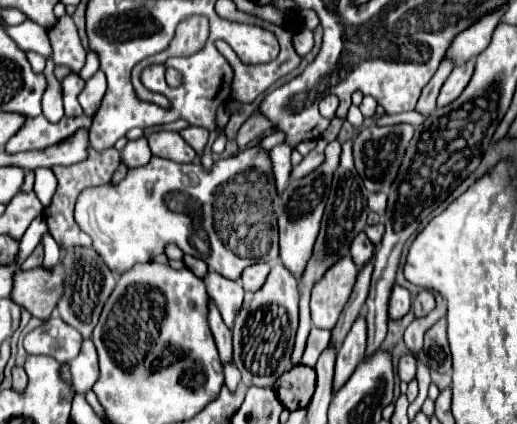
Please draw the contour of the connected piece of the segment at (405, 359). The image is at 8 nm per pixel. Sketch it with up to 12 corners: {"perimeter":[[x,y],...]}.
{"perimeter":[[402,354],[398,360],[398,376],[410,382],[416,376],[416,358]]}

